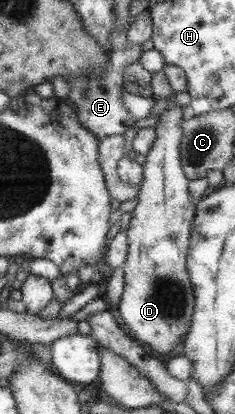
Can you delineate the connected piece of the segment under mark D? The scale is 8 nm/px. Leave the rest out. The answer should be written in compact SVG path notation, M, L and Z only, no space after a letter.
M175 107L168 109L159 117L159 123L154 128L155 141L146 153L143 165L143 177L140 181L136 198L137 204L130 212L126 240L128 252L122 265L123 291L117 310L125 328L132 333L140 343L147 345L157 355L169 355L181 341L181 337L190 331L190 321L194 313L194 290L190 276L186 270L186 256L189 252L190 227L193 223L196 203L189 193L189 179L182 172L180 143L182 137L181 111Z

